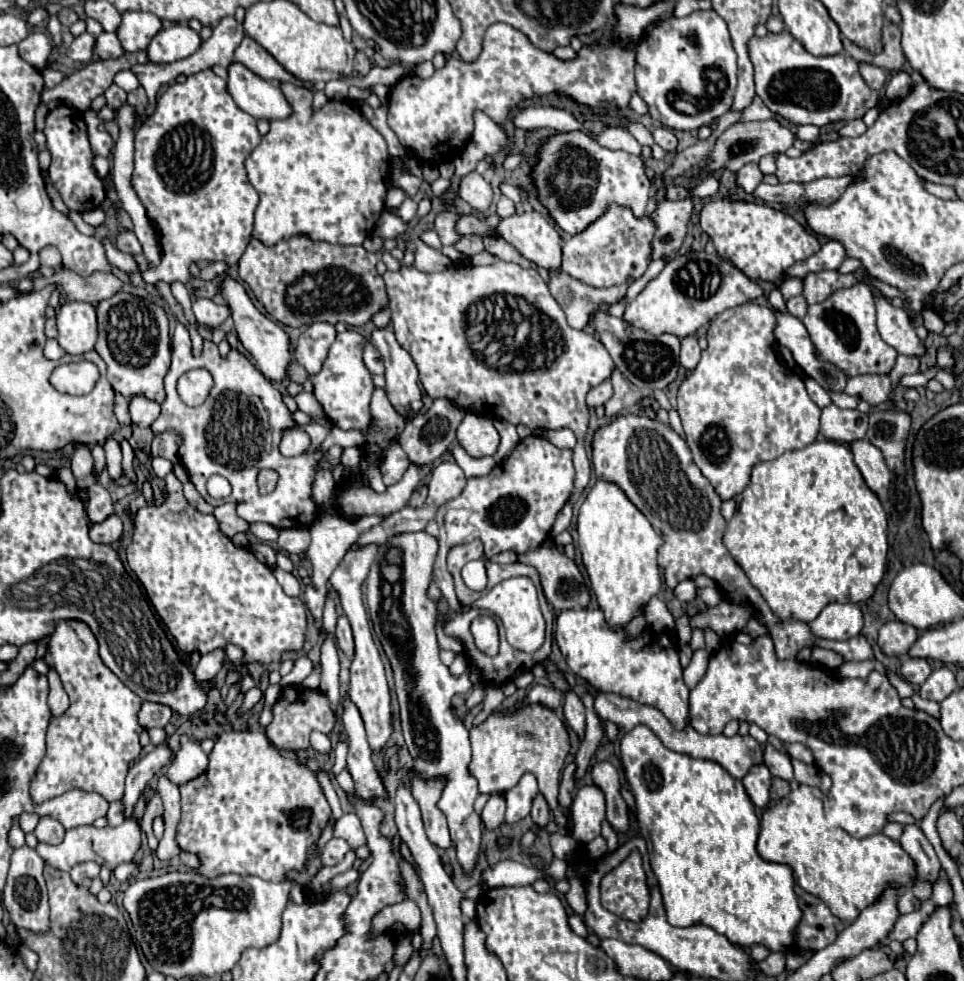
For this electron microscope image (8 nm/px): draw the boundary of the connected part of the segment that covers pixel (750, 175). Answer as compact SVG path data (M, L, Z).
M747 164L747 166L743 166L739 172L737 172L737 186L739 188L743 188L745 192L753 192L757 186L759 186L759 182L763 180L763 174L761 174L761 170L759 170L759 166L757 164Z

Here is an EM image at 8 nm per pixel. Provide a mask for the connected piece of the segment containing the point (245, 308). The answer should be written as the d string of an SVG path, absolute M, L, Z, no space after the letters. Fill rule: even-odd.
M223 276L223 282L221 282L221 294L223 298L227 300L229 308L231 308L231 316L235 320L235 330L237 330L237 336L241 340L241 344L245 346L245 350L255 358L257 362L257 368L263 372L265 378L269 380L283 380L285 374L287 374L287 366L289 366L289 360L291 360L291 354L289 354L289 336L283 332L281 326L277 326L271 318L267 318L265 314L261 314L255 304L251 302L251 298L247 296L243 284L231 276Z

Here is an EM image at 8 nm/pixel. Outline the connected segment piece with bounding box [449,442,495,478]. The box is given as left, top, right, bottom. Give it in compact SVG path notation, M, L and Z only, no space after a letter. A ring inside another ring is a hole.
M455 442L451 448L449 448L451 456L455 458L455 462L461 466L461 470L465 472L467 478L471 476L487 476L493 466L495 466L495 460L491 456L485 456L485 458L471 458L463 446L459 446L459 442Z

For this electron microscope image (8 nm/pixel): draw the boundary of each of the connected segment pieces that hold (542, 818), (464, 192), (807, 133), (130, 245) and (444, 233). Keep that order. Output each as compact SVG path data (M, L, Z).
M537 794L537 796L533 798L531 818L533 818L533 822L537 822L537 826L545 826L545 824L549 822L551 814L549 814L549 808L547 808L547 802L545 802L543 794Z
M471 172L461 178L459 182L459 196L473 208L473 210L489 210L491 200L493 200L493 190L491 184L487 182L485 176L479 172Z
M807 124L807 126L795 126L793 130L795 130L795 136L799 140L807 140L807 142L815 142L821 136L821 128L819 126L811 126L811 124Z
M121 232L117 238L117 250L127 254L141 254L141 244L133 232Z
M443 210L443 212L437 214L437 218L435 218L435 232L439 234L439 238L441 238L441 242L445 246L453 246L455 242L459 242L461 234L455 228L459 218L461 216L457 212L451 212L451 210Z

